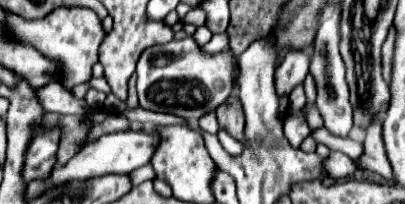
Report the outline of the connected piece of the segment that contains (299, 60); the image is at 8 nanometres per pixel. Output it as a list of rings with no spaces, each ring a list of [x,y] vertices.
[[[302,50],[288,52],[288,56],[284,58],[284,64],[280,64],[280,68],[276,70],[276,80],[280,80],[280,84],[288,84],[284,92],[292,92],[290,88],[294,88],[306,78],[308,66],[310,66],[310,58]]]

